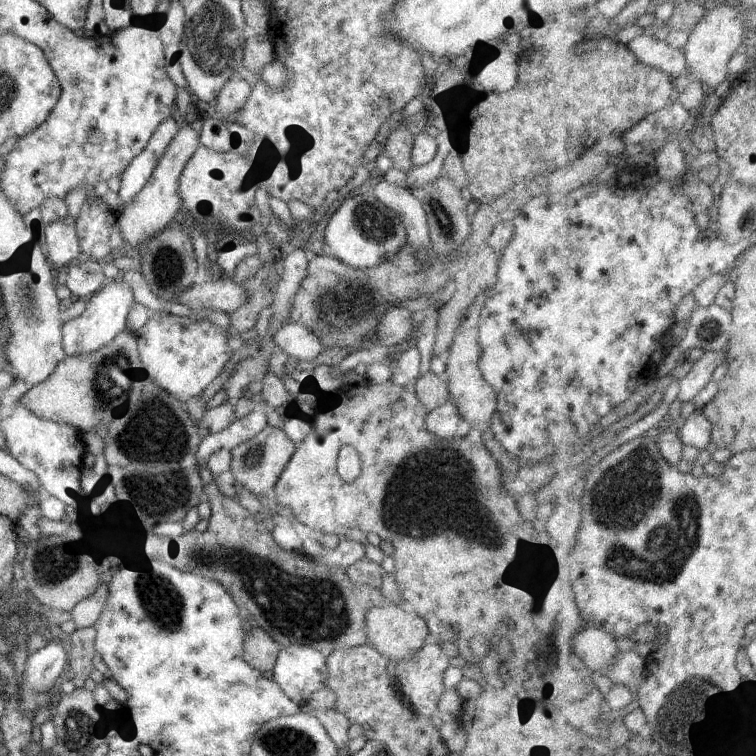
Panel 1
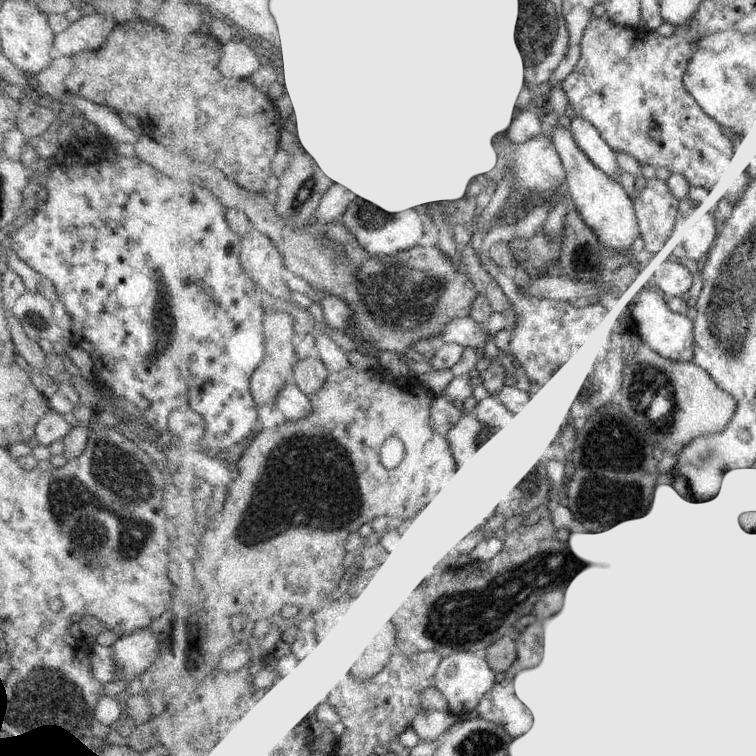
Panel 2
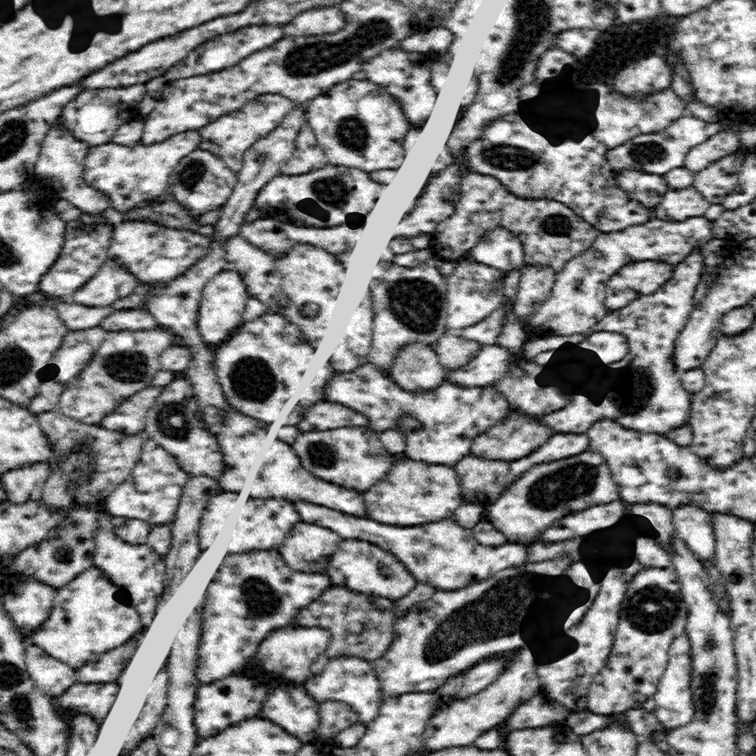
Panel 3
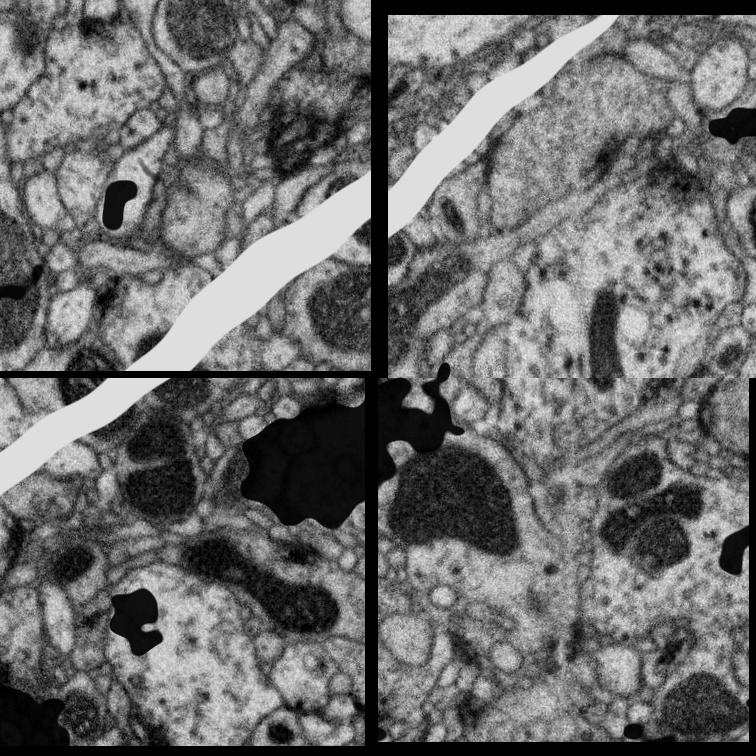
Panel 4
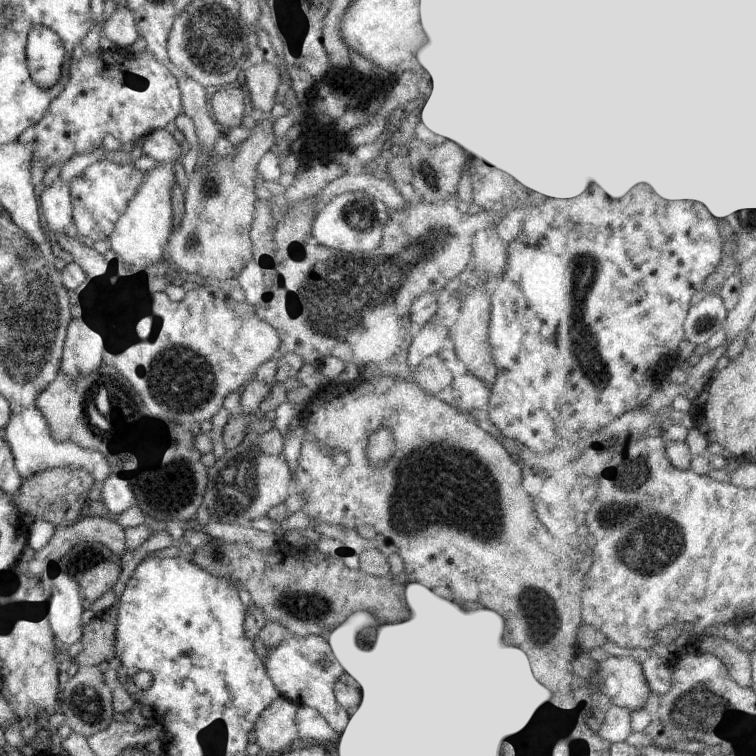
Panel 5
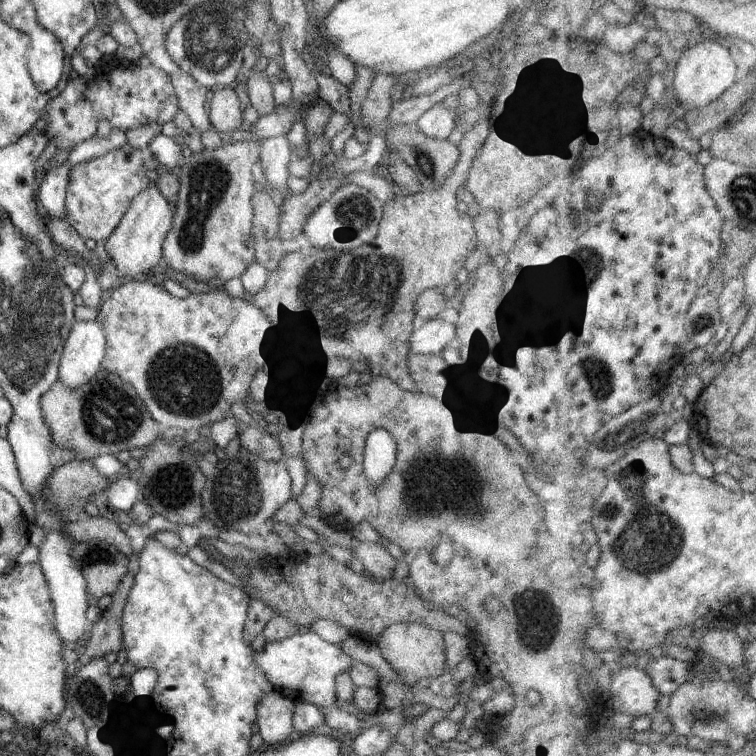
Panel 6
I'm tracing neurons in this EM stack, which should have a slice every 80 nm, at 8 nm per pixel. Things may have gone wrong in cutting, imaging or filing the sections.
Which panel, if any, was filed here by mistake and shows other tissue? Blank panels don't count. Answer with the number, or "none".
3

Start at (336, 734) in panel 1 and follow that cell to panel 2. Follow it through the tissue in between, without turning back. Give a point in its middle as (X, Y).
(429, 724)

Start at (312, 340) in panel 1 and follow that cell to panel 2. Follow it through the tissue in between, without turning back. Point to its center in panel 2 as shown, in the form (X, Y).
(465, 331)

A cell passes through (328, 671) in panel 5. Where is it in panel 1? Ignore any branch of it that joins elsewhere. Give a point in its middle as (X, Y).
(299, 671)

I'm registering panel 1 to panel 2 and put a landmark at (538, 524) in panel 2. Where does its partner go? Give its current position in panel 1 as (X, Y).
(234, 510)

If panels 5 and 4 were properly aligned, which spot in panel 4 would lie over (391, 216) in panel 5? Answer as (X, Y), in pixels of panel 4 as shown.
(412, 243)

